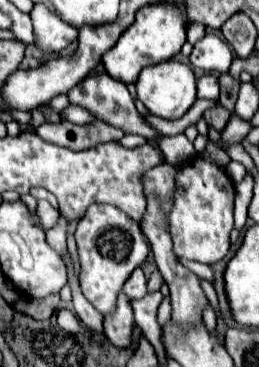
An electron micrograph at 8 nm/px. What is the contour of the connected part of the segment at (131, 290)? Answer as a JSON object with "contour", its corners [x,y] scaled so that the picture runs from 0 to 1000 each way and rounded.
{"contour":[[[517,733],[510,755],[479,771],[479,798],[502,815],[548,815],[571,793],[564,793],[564,755],[548,744],[548,733]]]}

